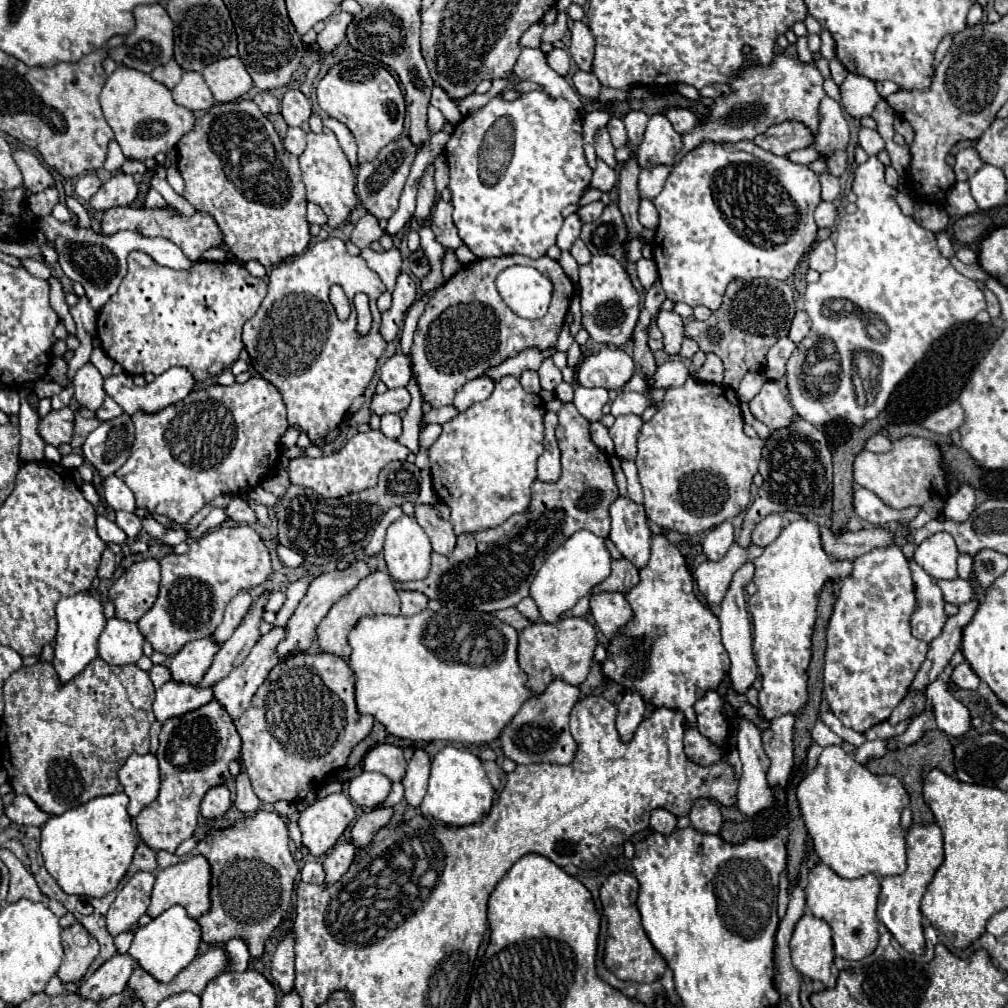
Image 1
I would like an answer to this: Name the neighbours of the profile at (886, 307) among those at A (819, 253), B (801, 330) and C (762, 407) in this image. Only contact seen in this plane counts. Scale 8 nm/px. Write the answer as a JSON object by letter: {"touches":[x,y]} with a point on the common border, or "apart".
{"A":{"touches":[835,257]},"B":{"touches":[810,324]},"C":{"touches":[789,400]}}

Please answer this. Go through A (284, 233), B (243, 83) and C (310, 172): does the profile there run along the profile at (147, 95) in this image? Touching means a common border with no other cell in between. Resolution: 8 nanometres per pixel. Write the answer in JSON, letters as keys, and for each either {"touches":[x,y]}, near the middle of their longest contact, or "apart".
{"A":{"touches":[186,132]},"B":"apart","C":"apart"}

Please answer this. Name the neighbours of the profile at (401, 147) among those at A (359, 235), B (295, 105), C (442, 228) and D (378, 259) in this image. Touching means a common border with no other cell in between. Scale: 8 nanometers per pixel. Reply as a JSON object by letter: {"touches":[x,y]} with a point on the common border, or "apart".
{"A":{"touches":[372,215]},"B":"apart","C":"apart","D":"apart"}

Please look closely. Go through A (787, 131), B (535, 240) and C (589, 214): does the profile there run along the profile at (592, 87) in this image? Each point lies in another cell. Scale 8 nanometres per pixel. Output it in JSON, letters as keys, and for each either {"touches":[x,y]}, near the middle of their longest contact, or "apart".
{"A":"apart","B":{"touches":[577,92]},"C":"apart"}

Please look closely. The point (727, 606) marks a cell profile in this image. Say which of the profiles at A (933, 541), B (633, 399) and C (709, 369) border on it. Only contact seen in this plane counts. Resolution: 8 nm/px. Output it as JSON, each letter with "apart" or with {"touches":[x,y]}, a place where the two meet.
{"A":"apart","B":"apart","C":"apart"}

